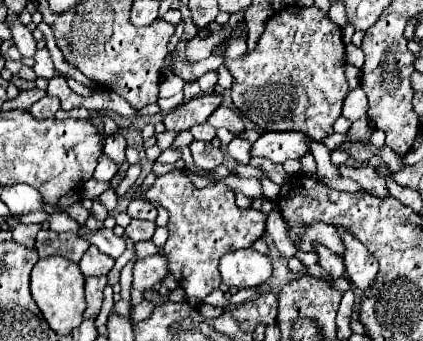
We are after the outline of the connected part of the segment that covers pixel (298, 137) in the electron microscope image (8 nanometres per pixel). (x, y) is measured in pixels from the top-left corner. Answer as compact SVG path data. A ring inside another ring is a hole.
M303 131L263 133L251 147L251 155L267 157L273 163L285 163L287 159L301 159L309 153L309 135Z

